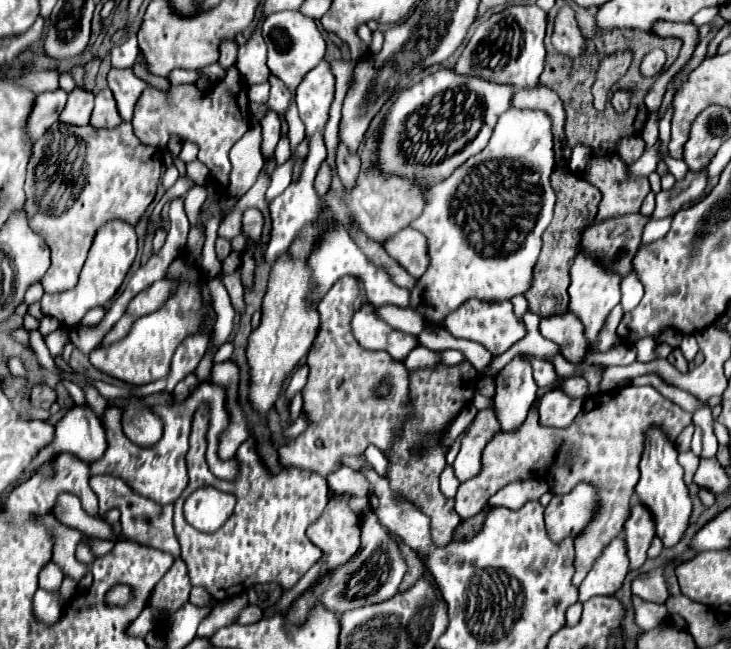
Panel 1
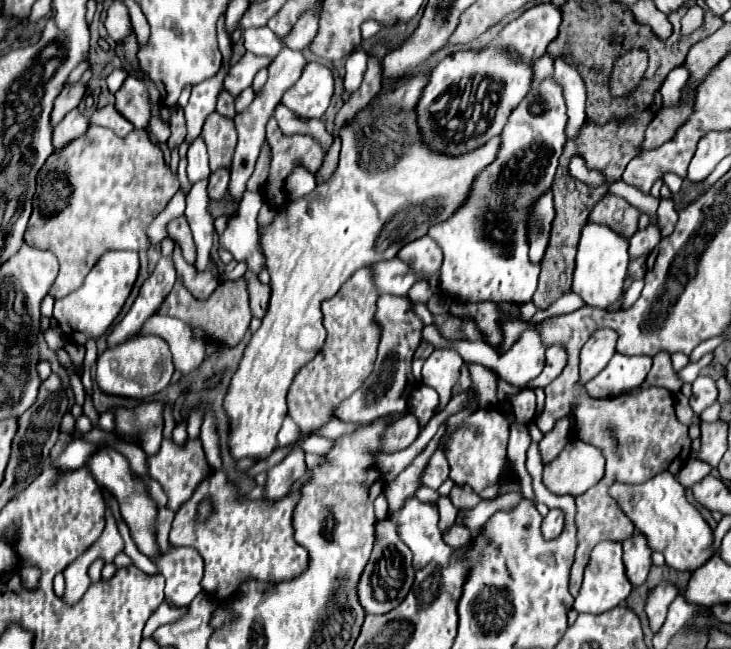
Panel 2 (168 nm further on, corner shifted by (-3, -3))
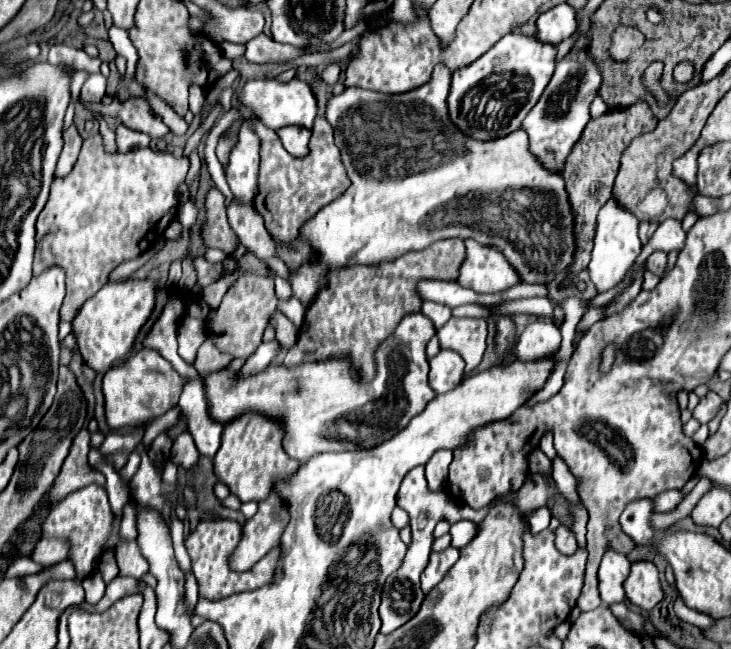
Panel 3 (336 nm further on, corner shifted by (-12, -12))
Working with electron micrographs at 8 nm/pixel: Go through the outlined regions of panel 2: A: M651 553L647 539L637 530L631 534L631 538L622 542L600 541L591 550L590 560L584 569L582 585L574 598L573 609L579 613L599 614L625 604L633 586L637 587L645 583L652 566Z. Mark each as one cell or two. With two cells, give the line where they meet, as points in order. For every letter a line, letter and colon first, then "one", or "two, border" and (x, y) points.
A: two, border (622, 542), (621, 558), (626, 577), (632, 586)

